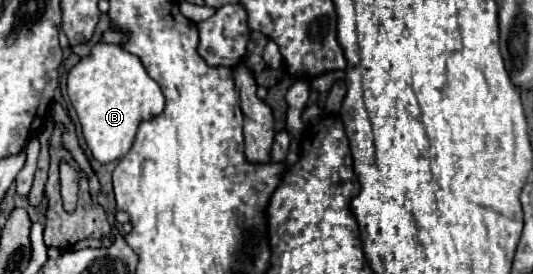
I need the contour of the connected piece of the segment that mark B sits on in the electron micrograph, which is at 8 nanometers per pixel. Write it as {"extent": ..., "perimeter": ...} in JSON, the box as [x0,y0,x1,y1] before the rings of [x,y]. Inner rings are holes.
{"extent":[68,42,164,164],"perimeter":[[[98,42],[92,52],[78,62],[68,74],[68,96],[80,118],[82,134],[94,158],[102,164],[124,158],[132,148],[138,126],[160,116],[164,110],[164,96],[158,82],[146,74],[138,56],[120,44]]]}

